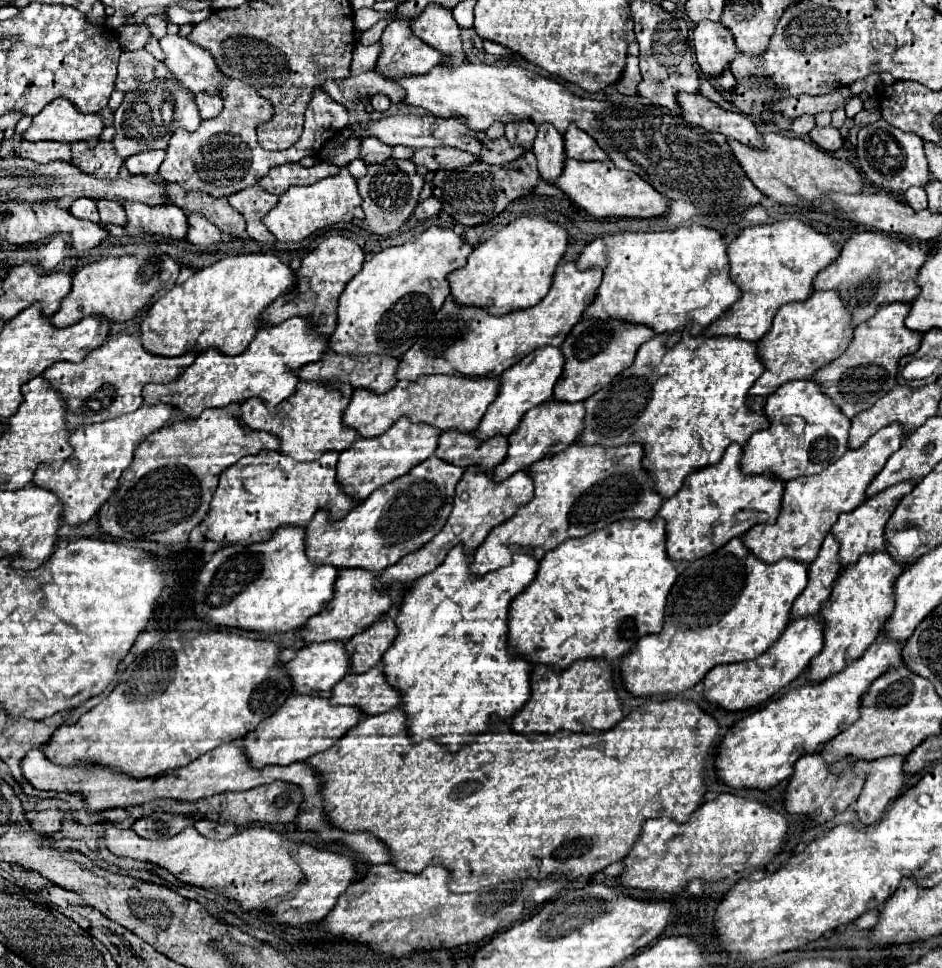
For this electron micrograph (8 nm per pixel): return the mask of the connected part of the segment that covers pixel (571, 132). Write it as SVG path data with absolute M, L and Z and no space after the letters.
M570 124L564 134L564 150L568 158L574 160L606 160L608 154L596 144L592 136L580 130L576 124Z

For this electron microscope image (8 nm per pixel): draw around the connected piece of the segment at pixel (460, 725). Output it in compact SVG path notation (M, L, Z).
M458 544L434 572L412 584L402 600L400 616L396 618L400 630L398 638L382 660L390 684L402 690L402 708L408 716L408 730L414 740L486 732L490 714L510 718L530 698L532 664L508 650L508 606L536 578L538 560L530 554L514 554L510 566L484 576L474 576L470 564L472 556L466 554L462 544Z

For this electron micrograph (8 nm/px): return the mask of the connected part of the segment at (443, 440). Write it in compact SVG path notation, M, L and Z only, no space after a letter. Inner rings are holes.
M444 430L438 440L436 456L454 462L458 466L482 466L482 470L494 470L508 452L508 438L504 434L496 434L484 442L476 438L474 432L460 430Z

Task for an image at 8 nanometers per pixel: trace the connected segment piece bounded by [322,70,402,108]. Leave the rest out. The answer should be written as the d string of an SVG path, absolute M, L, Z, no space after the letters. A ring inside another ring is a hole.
M376 70L362 72L360 76L348 76L344 80L326 80L322 82L322 90L328 92L336 102L342 102L346 108L352 108L358 98L368 98L376 92L386 94L394 104L398 104L402 98L402 90L398 90L398 86L394 86L394 82L388 78L378 76Z

